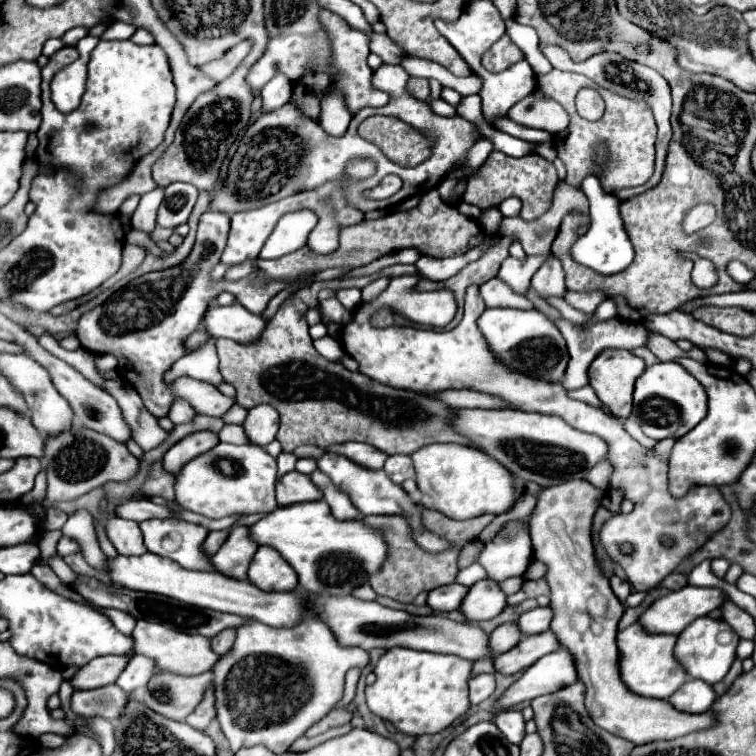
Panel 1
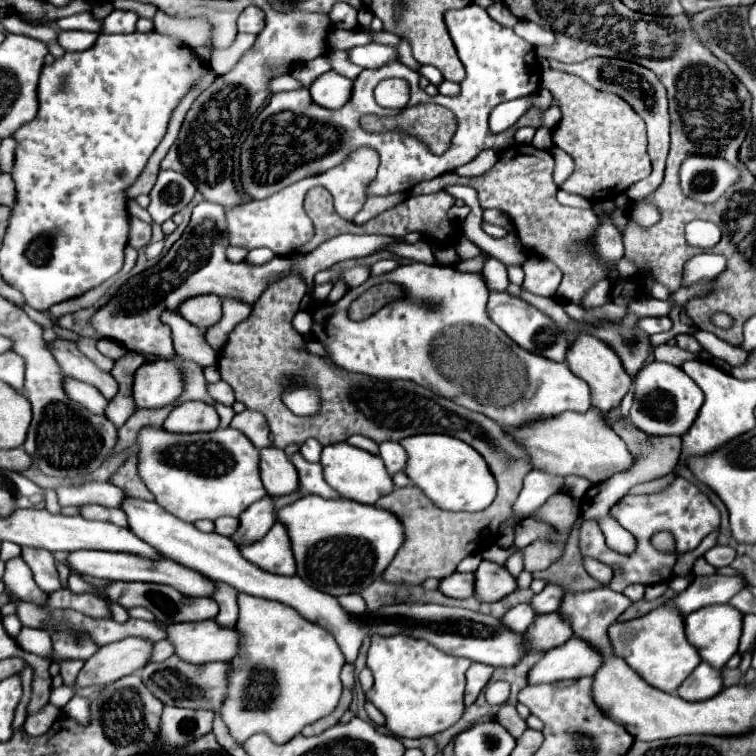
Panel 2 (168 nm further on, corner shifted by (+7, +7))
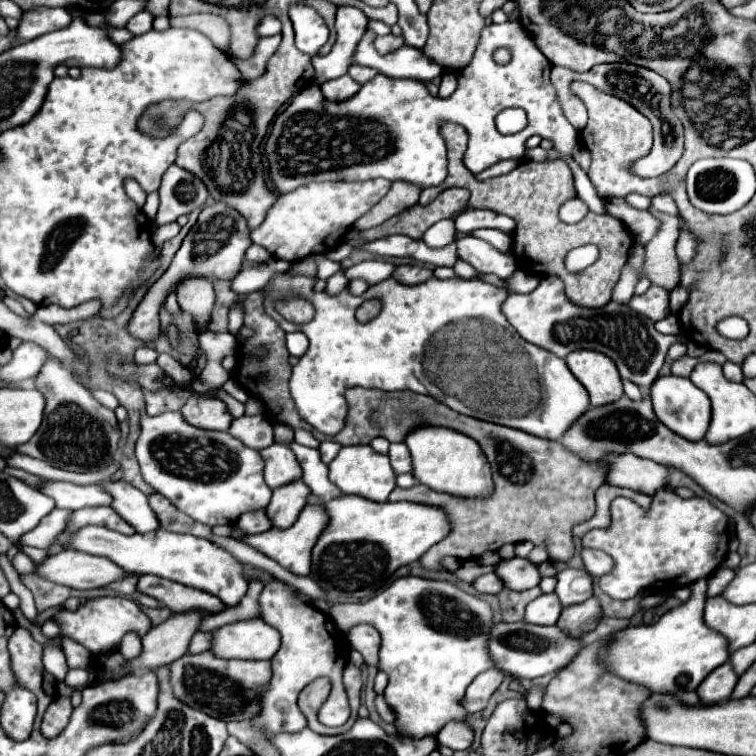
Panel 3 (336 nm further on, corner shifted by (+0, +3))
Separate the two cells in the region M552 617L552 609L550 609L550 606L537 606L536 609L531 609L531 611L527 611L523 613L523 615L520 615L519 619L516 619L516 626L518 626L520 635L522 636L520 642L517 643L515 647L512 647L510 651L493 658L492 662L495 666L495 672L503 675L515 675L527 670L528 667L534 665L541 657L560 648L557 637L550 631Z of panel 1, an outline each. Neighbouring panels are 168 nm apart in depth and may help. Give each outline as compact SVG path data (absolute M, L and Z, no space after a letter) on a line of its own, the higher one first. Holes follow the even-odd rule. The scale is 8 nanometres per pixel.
M537 606L536 609L531 609L531 611L520 615L519 619L516 619L516 626L518 626L521 636L538 635L538 633L550 631L552 617L550 606Z
M551 631L538 635L522 636L520 642L510 651L493 658L495 672L503 675L515 675L527 670L537 660L560 648L557 637Z

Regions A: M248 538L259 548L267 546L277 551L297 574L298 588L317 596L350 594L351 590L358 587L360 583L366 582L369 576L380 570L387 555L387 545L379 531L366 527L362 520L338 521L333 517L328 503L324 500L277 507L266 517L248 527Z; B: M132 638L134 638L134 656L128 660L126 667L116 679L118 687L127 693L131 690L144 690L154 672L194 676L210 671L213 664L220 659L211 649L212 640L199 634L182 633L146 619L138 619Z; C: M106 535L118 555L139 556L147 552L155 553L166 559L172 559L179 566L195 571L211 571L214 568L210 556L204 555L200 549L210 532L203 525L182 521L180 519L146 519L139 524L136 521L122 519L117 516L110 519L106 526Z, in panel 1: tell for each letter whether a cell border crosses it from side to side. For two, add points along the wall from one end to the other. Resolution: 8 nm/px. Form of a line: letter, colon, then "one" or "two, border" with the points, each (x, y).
A: one
B: two, border (134, 654), (142, 654), (150, 658), (154, 663), (154, 671)
C: two, border (139, 524), (138, 526), (147, 551)

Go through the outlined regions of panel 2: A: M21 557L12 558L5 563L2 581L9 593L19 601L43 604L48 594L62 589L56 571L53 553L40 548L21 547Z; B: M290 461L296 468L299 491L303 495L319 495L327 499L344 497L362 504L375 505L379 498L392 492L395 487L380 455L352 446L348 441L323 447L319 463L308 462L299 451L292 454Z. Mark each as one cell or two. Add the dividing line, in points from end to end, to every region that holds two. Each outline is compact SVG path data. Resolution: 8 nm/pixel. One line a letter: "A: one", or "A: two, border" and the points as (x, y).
A: two, border (21, 556), (31, 570), (35, 583), (47, 594)
B: two, border (320, 463), (323, 479), (339, 496)

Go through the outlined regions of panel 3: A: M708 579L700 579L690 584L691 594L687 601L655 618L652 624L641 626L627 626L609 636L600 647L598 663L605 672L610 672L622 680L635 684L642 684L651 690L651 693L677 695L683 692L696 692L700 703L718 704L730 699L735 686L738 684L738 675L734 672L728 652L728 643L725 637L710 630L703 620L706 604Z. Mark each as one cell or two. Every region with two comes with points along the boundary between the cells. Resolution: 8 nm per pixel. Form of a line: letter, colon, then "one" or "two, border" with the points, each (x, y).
A: two, border (729, 661), (724, 661), (715, 667), (694, 691)

